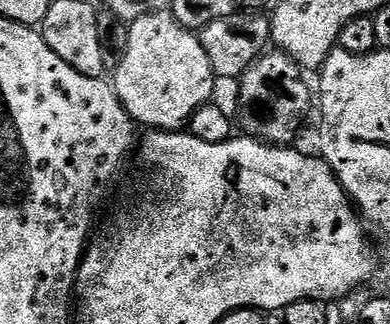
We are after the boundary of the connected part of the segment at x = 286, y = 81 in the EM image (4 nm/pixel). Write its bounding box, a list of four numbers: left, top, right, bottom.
[236,51,310,146]

